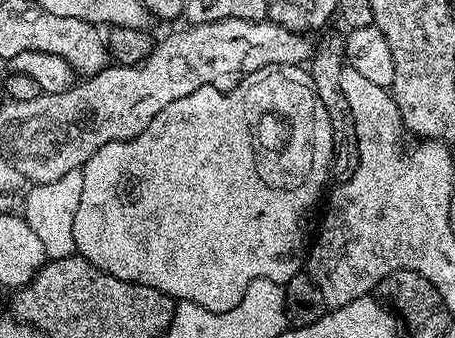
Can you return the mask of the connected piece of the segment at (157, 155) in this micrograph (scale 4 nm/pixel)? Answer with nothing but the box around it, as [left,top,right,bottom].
[74,64,330,314]

